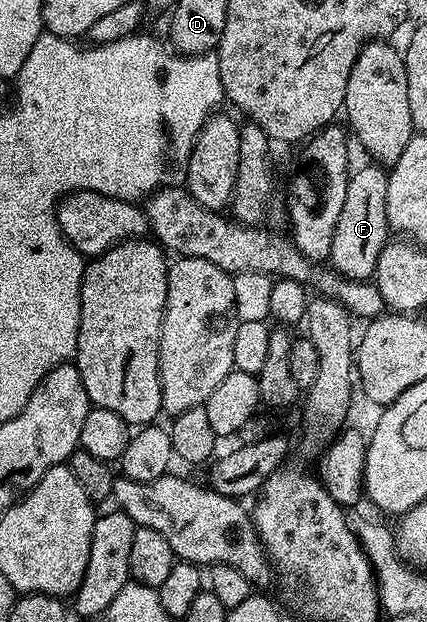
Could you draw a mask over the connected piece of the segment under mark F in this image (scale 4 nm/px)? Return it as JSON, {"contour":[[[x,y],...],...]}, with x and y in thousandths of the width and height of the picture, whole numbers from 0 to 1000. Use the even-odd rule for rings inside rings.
{"contour":[[[859,265],[822,277],[810,297],[810,325],[792,342],[792,363],[782,368],[782,394],[773,394],[773,429],[808,449],[862,452],[881,441],[885,413],[913,387],[913,367],[904,349],[904,297],[909,275],[888,265]]]}

